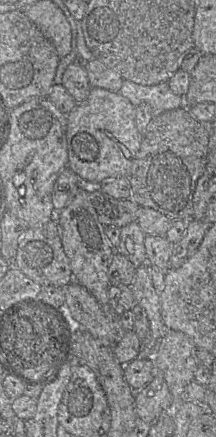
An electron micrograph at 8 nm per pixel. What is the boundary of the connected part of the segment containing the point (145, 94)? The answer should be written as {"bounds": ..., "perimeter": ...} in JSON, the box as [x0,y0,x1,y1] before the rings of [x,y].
{"bounds":[119,80,184,116],"perimeter":[[[123,80],[119,93],[135,107],[141,103],[147,103],[151,107],[153,116],[184,106],[184,96],[175,94],[167,81],[156,85],[140,85]]]}

